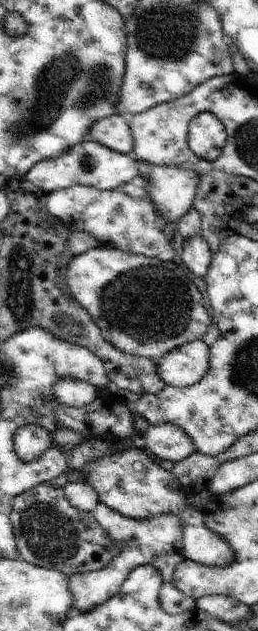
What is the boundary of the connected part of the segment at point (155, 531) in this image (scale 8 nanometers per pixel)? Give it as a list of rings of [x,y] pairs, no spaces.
[[[101,502],[94,508],[93,516],[99,522],[99,526],[105,528],[108,538],[111,538],[117,546],[121,546],[121,554],[115,556],[115,560],[109,562],[103,570],[75,573],[69,577],[69,592],[73,594],[73,606],[69,610],[71,615],[93,612],[97,606],[111,600],[119,592],[125,579],[141,565],[154,566],[160,572],[163,579],[162,605],[167,614],[177,615],[197,608],[196,600],[183,596],[173,584],[175,568],[186,559],[183,524],[181,524],[179,516],[161,514],[161,516],[153,516],[149,520],[133,520],[133,518],[127,518],[127,516],[111,510],[109,506],[105,506]]]

